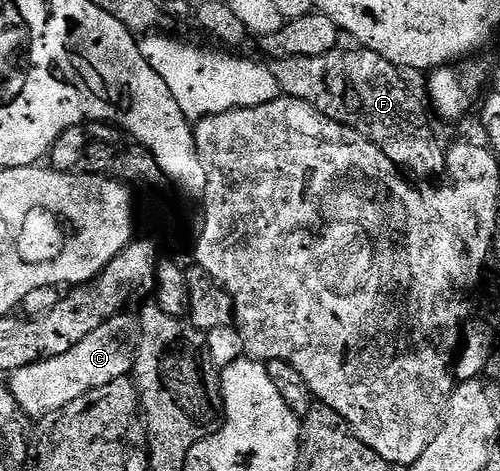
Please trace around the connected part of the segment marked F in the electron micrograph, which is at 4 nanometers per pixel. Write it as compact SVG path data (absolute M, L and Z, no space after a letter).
M336 49L321 57L274 60L270 69L273 77L277 77L280 92L288 99L300 99L313 105L313 109L325 113L325 117L361 133L361 137L373 141L373 145L408 176L423 179L419 181L435 181L438 175L439 178L446 176L445 143L439 140L431 124L428 104L424 100L423 104L403 80L404 72L372 51L343 50Z

